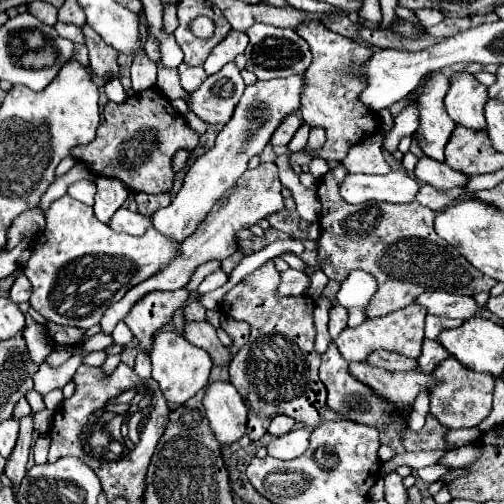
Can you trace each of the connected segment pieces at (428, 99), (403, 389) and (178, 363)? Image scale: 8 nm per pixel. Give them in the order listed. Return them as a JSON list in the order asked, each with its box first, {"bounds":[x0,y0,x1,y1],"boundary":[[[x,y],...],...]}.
[{"bounds":[410,73,456,161],"boundary":[[[434,73],[424,85],[416,87],[410,93],[410,101],[418,109],[418,129],[412,135],[418,139],[424,155],[444,161],[444,145],[448,143],[448,135],[454,131],[456,123],[446,115],[444,109],[444,91],[448,89],[448,79],[444,73]]]},{"bounds":[350,361,430,405],"boundary":[[[368,361],[350,363],[350,373],[372,387],[378,395],[386,397],[392,405],[412,405],[418,391],[430,387],[430,377],[418,371],[384,371]]]},{"bounds":[150,331,212,405],"boundary":[[[160,331],[154,335],[150,359],[152,359],[152,379],[160,385],[160,391],[164,393],[166,401],[172,405],[182,405],[184,401],[194,397],[208,383],[208,375],[212,369],[210,355],[204,349],[194,347],[174,331]]]}]

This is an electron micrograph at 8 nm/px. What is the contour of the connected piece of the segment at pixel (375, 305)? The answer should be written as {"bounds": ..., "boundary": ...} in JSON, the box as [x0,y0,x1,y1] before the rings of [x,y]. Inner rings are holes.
{"bounds":[316,165,496,317],"boundary":[[[338,165],[318,181],[318,197],[322,203],[322,233],[316,241],[318,261],[324,257],[330,259],[328,265],[322,265],[322,271],[326,267],[326,275],[336,281],[342,281],[352,269],[364,269],[376,277],[378,291],[366,309],[368,317],[382,317],[402,309],[424,291],[446,291],[474,297],[496,285],[494,279],[480,275],[480,271],[456,253],[452,245],[436,235],[432,227],[436,213],[418,201],[406,205],[384,201],[366,201],[360,205],[346,203],[340,197],[340,183],[348,174],[344,165]],[[422,261],[424,269],[414,269],[422,265]]]}

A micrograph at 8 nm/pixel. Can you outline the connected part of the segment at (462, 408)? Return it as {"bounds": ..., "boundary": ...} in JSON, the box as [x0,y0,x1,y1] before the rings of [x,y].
{"bounds":[430,357,494,429],"boundary":[[[454,357],[444,359],[430,373],[434,385],[430,389],[430,415],[434,415],[448,429],[478,427],[492,411],[492,393],[494,393],[494,375],[476,373],[466,369]]]}

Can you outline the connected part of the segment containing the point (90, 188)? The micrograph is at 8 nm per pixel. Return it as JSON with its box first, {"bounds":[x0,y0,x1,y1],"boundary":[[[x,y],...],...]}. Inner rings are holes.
{"bounds":[68,181,96,205],"boundary":[[[78,181],[78,183],[68,187],[68,195],[86,203],[86,205],[92,205],[94,195],[96,195],[96,185],[92,181]]]}

